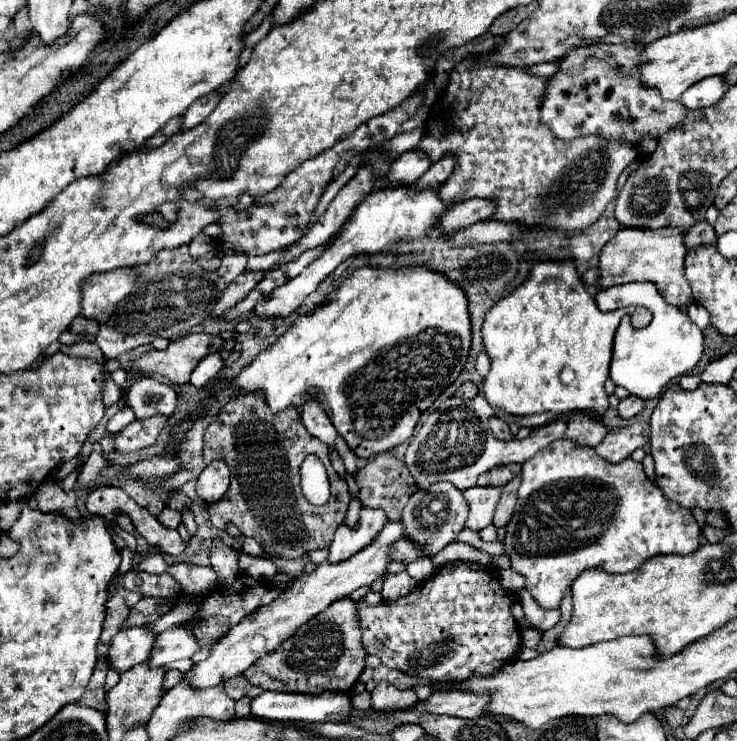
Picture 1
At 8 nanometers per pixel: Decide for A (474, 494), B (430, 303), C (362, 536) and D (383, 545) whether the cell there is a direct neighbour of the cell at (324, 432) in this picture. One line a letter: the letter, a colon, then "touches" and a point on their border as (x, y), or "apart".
A: apart
B: touches (327, 413)
C: apart
D: apart

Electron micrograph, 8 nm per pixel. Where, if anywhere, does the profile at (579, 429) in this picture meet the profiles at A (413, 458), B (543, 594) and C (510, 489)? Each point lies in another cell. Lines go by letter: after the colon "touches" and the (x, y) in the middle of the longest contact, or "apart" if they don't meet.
A: touches (566, 426)
B: touches (578, 443)
C: apart

